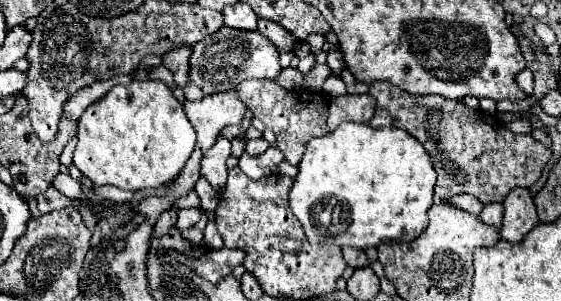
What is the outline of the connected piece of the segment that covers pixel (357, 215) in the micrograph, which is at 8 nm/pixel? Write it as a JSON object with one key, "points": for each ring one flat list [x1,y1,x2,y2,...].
{"points":[[342,123,336,131,324,137,314,137,306,145,298,169,288,201,310,243,334,243,340,247,350,245,366,249,384,241,412,241,428,225,426,211,432,207,436,173,424,145,406,133,406,129,374,129,366,123]]}

